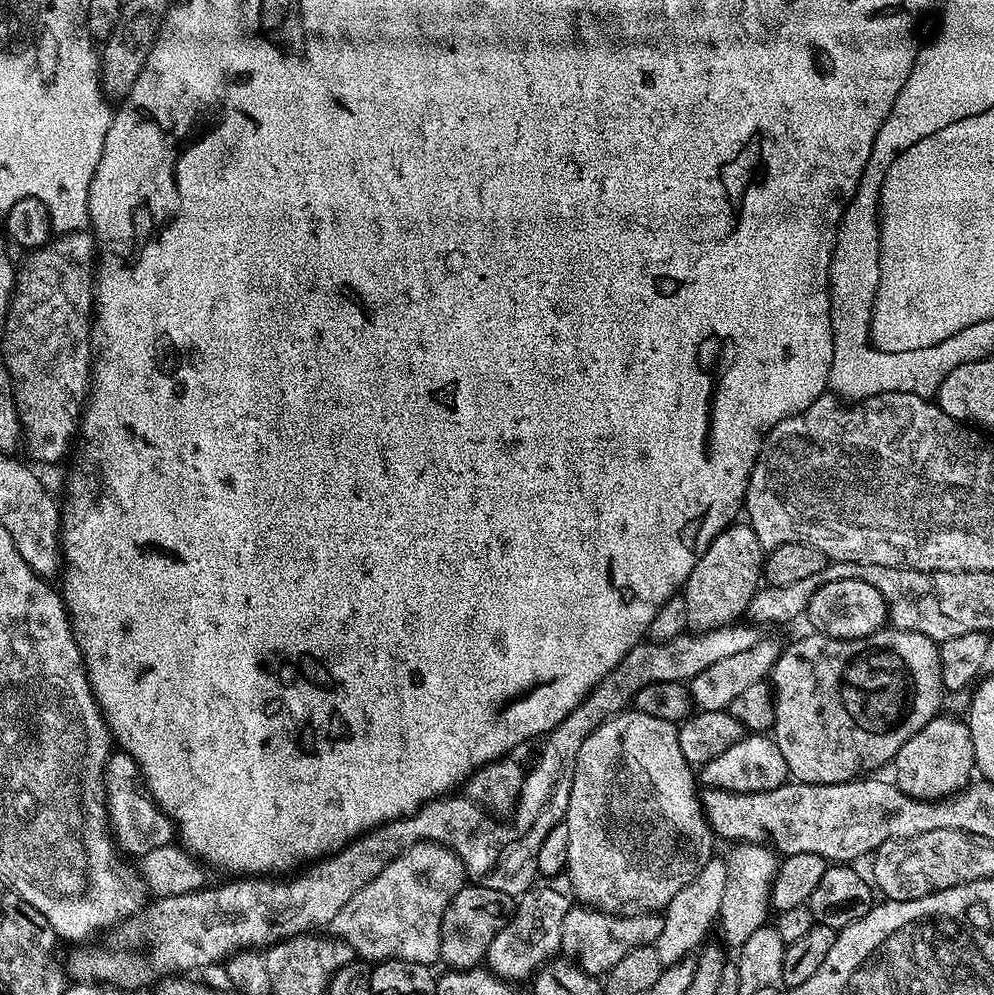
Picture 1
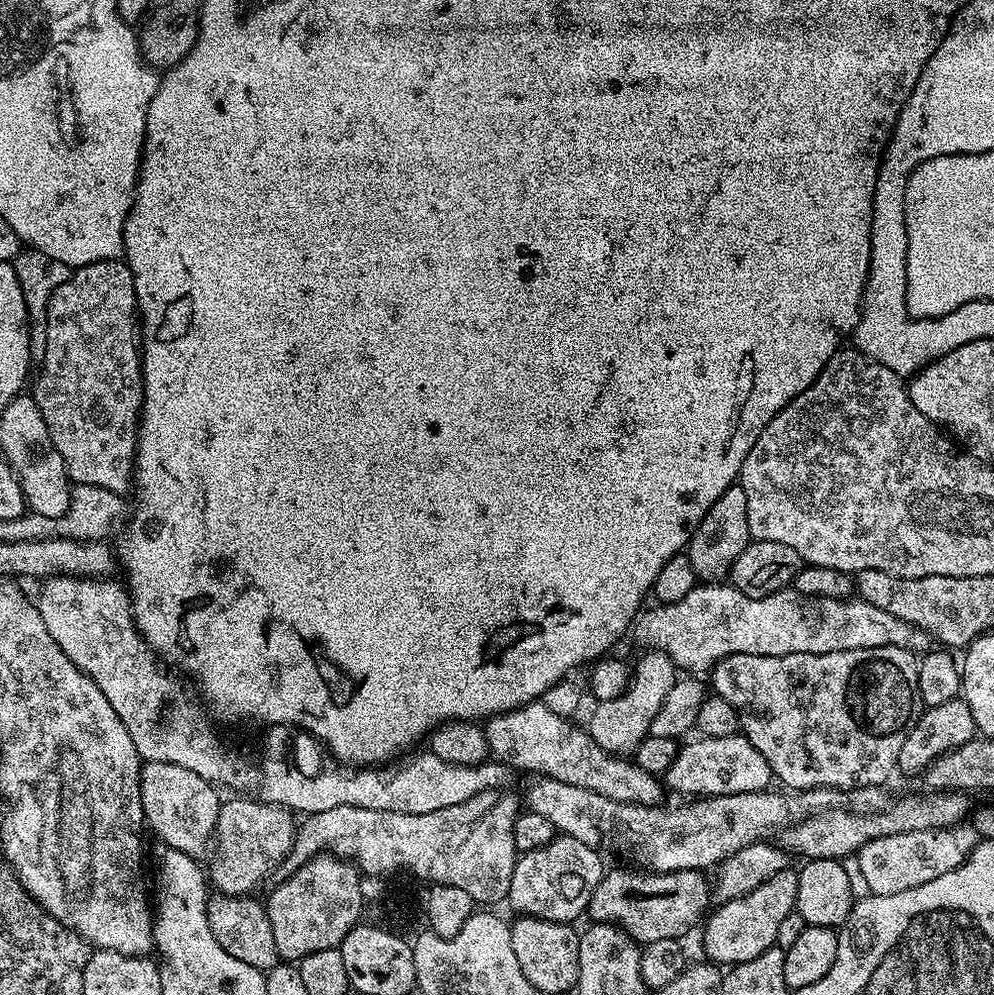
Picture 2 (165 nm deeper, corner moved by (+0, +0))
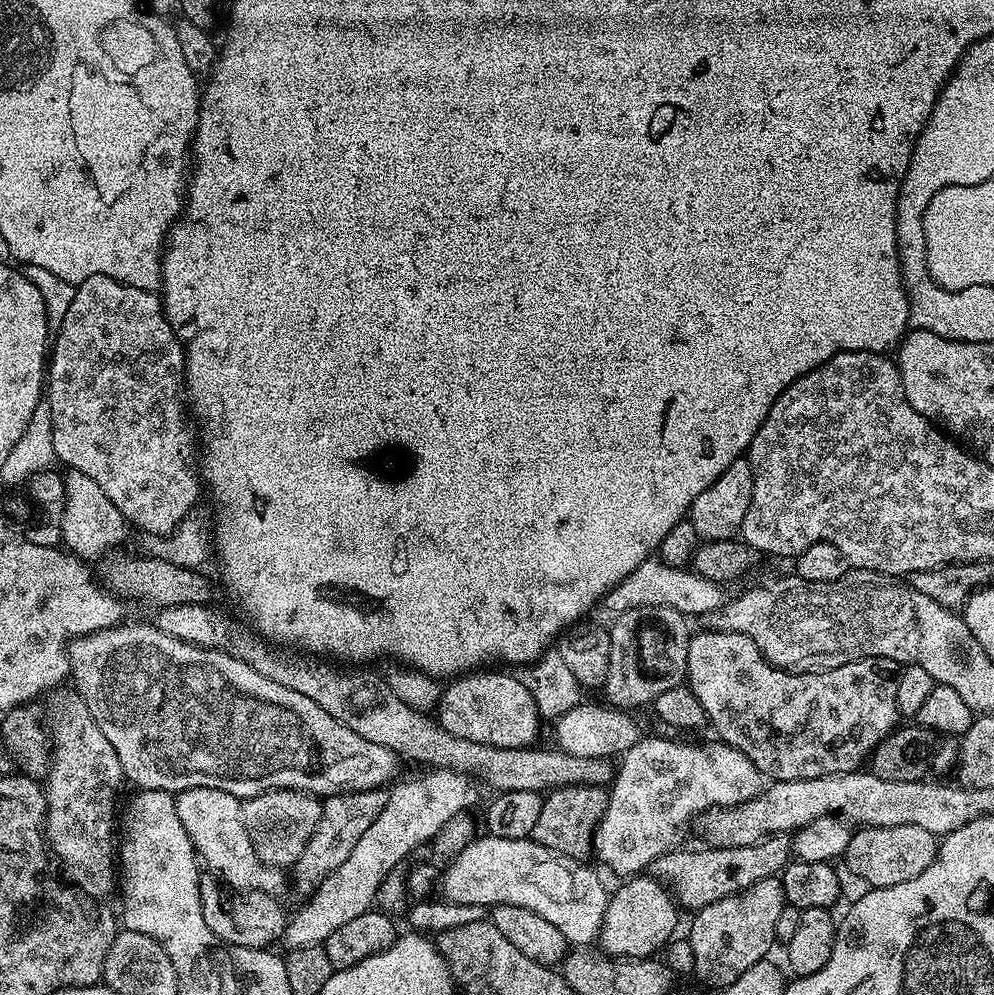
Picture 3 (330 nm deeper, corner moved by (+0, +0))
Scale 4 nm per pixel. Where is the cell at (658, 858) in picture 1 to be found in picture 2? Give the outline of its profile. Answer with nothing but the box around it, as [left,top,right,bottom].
[586,654,678,754]

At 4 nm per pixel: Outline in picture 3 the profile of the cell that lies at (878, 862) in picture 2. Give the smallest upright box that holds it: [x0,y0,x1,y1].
[842,826,937,889]

